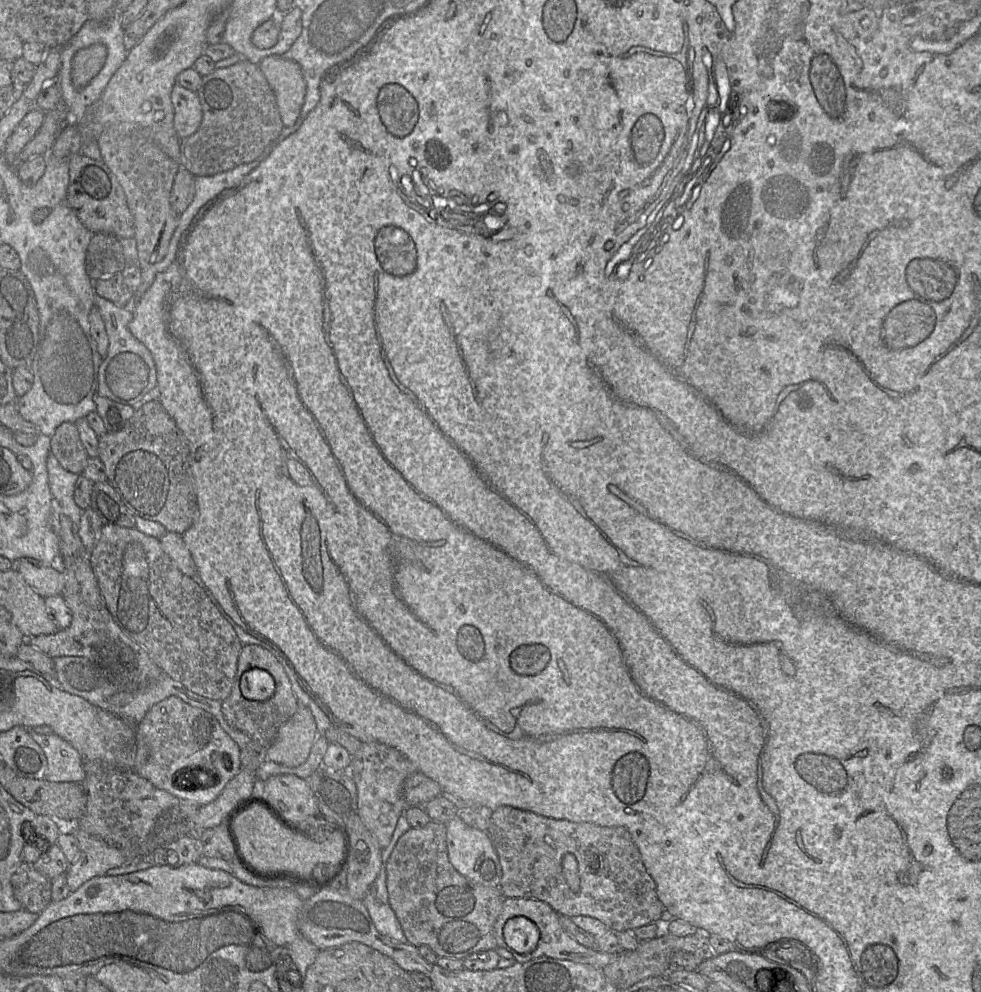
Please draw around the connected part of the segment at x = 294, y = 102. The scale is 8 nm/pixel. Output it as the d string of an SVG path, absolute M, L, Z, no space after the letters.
M271 55L257 63L271 86L283 127L297 121L306 95L306 82L300 65L281 55Z

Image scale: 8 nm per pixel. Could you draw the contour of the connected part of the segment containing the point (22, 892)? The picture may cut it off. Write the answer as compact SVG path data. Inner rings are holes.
M22 865L12 876L11 885L15 898L30 913L40 914L52 902L52 881L32 865Z

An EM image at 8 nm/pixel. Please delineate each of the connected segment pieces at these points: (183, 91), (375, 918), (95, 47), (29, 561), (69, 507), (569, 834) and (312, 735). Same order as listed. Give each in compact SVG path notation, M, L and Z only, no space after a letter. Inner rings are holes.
M177 83L171 91L174 109L174 128L180 140L194 134L202 121L202 108L198 95Z
M367 894L362 900L377 931L397 942L407 943L402 927L389 904L379 902L373 895Z
M93 44L76 52L72 60L71 80L76 90L84 89L101 71L107 57L103 44Z
M19 558L12 562L13 569L17 570L41 597L61 595L64 588L62 572L32 558Z
M52 453L48 456L46 465L49 487L60 506L60 513L71 519L73 527L80 527L83 510L74 500L74 487L79 475L65 470Z
M500 806L492 811L486 832L499 858L502 869L500 890L505 898L534 898L544 901L560 915L590 916L614 932L635 930L660 920L665 907L657 896L655 881L647 872L640 852L626 828L576 823L510 806ZM567 853L574 855L577 860L580 880L578 892L573 892L563 877L562 859Z
M298 702L296 713L280 727L267 747L266 760L297 767L307 760L317 737L318 730L311 710Z

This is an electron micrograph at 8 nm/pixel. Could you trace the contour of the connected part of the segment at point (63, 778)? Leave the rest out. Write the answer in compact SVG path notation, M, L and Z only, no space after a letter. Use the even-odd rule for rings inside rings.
M31 729L30 736L47 759L44 779L50 782L82 783L86 777L85 760L66 740L54 733L40 734Z

